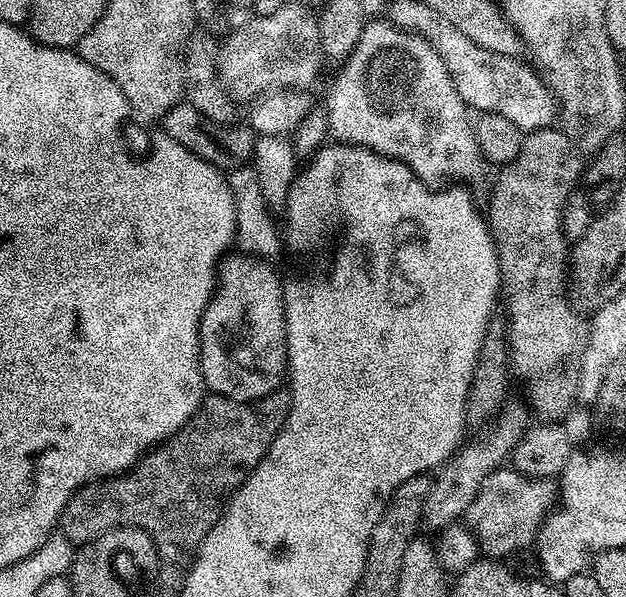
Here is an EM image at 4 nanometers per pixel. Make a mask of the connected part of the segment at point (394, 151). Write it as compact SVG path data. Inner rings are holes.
M390 21L368 22L353 53L349 53L338 71L339 76L327 91L325 106L327 130L338 142L399 159L428 185L451 185L456 181L471 185L474 179L482 177L485 160L479 151L479 142L475 140L472 116L467 116L469 108L457 93L449 69L445 69L445 61L441 61L437 49L433 49L426 39L396 27Z

